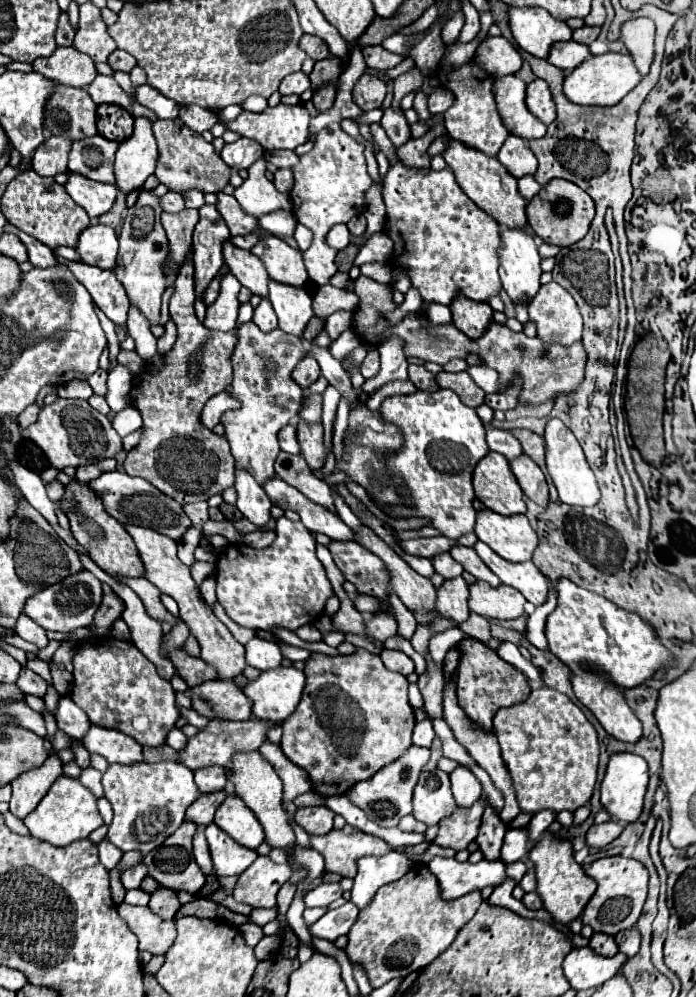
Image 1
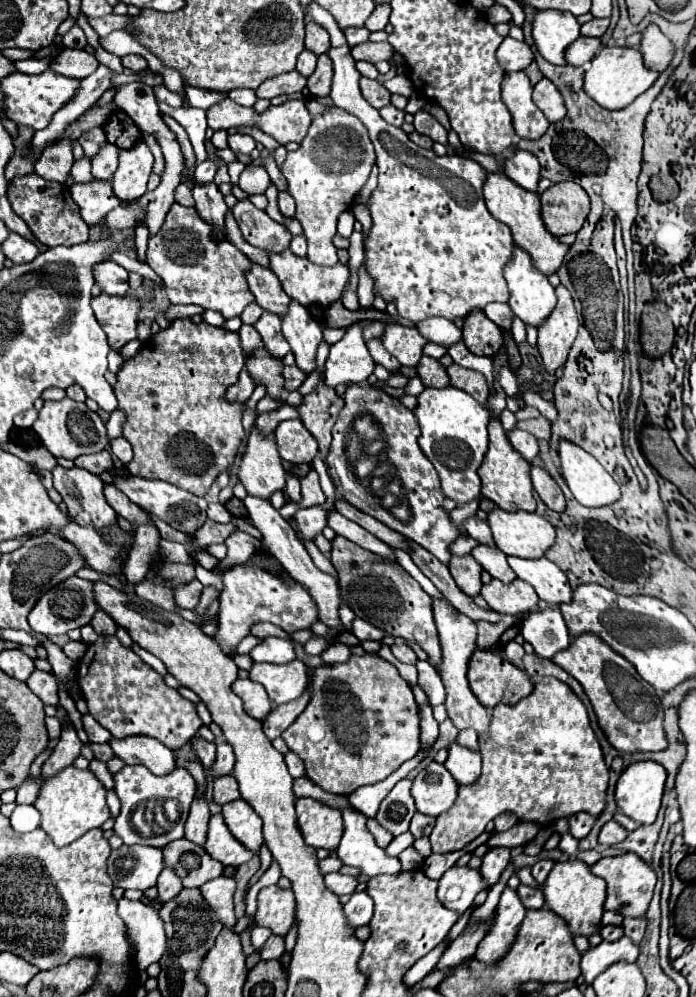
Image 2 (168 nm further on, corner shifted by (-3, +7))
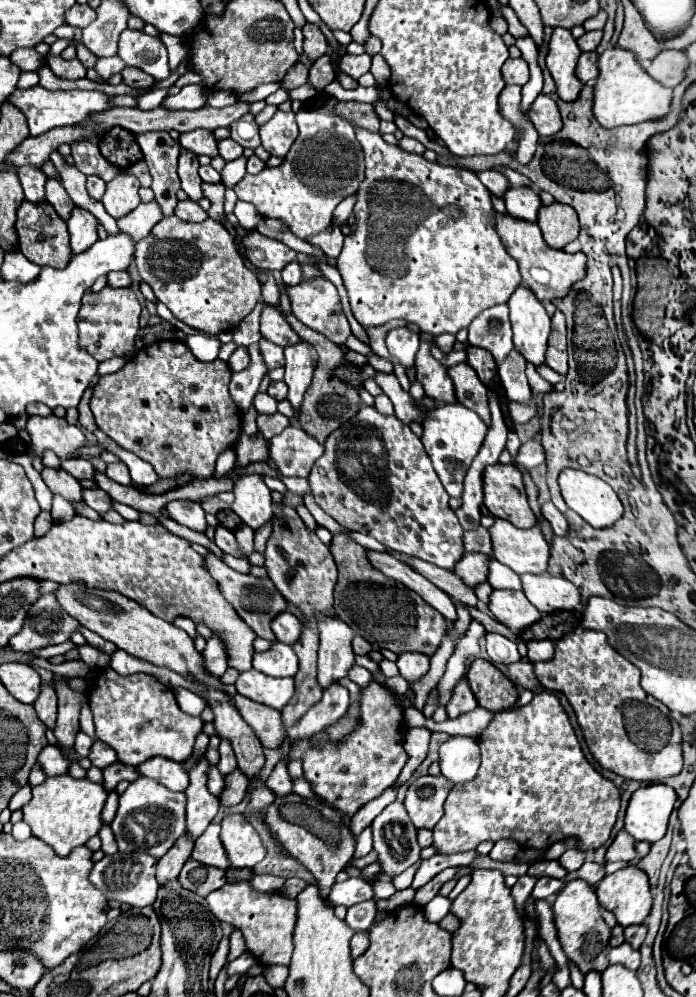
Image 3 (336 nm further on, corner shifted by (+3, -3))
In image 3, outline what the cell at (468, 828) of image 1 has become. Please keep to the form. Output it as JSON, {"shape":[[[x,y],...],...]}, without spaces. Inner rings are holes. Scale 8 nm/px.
{"shape":[[[543,690],[525,706],[497,712],[481,732],[479,748],[479,774],[471,782],[451,788],[445,800],[445,814],[433,828],[433,848],[437,848],[437,854],[473,850],[483,840],[497,842],[501,838],[511,838],[521,848],[549,848],[565,836],[577,836],[581,850],[595,850],[609,838],[621,804],[619,788],[589,764],[571,720],[555,694]]]}

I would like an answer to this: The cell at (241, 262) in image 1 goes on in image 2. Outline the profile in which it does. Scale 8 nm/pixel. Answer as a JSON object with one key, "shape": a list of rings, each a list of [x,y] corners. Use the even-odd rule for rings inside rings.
{"shape":[[[253,264],[251,270],[247,272],[247,282],[249,282],[249,290],[255,296],[255,302],[263,310],[277,314],[277,316],[285,314],[291,298],[283,292],[279,278],[273,274],[273,270],[263,268],[259,264]]]}

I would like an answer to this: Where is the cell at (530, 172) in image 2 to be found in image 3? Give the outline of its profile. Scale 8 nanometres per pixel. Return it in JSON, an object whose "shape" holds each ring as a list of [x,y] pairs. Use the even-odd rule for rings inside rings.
{"shape":[[[519,186],[519,188],[507,188],[505,196],[503,196],[505,204],[507,204],[507,212],[515,218],[523,218],[523,220],[537,220],[537,210],[541,206],[539,194],[533,192],[529,186]]]}

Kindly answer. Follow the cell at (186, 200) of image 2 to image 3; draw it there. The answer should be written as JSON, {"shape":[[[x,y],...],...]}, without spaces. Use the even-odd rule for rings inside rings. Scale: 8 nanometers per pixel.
{"shape":[[[181,200],[179,204],[177,204],[177,208],[175,208],[175,214],[179,216],[179,218],[183,218],[183,220],[187,220],[187,222],[201,222],[203,218],[207,218],[207,212],[199,206],[199,204],[195,204],[193,200]]]}

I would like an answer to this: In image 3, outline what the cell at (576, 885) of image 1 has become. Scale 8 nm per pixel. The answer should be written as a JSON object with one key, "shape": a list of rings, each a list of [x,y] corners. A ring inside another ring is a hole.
{"shape":[[[579,878],[565,882],[565,886],[555,896],[553,916],[555,916],[559,942],[567,954],[567,958],[573,960],[581,968],[583,974],[587,974],[589,970],[603,972],[609,966],[605,954],[609,950],[611,928],[601,918],[601,904],[599,904],[593,888],[585,880],[579,880]]]}

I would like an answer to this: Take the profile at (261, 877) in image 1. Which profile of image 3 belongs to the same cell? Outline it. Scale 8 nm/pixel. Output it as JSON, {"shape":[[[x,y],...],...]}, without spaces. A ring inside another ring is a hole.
{"shape":[[[249,881],[226,883],[205,898],[213,916],[221,922],[229,922],[245,936],[247,950],[259,964],[285,964],[289,966],[293,952],[293,928],[295,928],[295,900],[285,898],[279,892],[257,892]]]}

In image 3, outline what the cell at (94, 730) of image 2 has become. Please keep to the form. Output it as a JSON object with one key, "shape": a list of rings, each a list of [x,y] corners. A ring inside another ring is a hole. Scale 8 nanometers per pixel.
{"shape":[[[95,740],[93,746],[91,746],[91,750],[89,750],[89,760],[93,762],[93,766],[105,768],[105,766],[113,764],[117,760],[117,756],[115,756],[113,748],[109,748],[107,744],[103,744],[101,740]]]}

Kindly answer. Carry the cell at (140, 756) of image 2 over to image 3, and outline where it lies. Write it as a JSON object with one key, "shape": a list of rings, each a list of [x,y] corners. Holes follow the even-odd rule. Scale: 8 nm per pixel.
{"shape":[[[153,756],[153,758],[145,760],[143,764],[139,764],[135,770],[141,776],[157,780],[159,784],[163,784],[169,790],[185,792],[185,788],[187,788],[187,772],[183,770],[183,766],[179,762],[167,760],[163,756]]]}

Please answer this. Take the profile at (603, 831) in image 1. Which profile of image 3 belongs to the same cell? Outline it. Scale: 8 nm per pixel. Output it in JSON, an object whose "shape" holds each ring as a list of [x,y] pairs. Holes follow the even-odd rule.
{"shape":[[[621,830],[615,840],[611,842],[611,846],[607,848],[607,854],[605,854],[605,860],[607,862],[617,862],[617,860],[623,860],[623,862],[629,862],[635,858],[635,848],[633,848],[633,838]]]}

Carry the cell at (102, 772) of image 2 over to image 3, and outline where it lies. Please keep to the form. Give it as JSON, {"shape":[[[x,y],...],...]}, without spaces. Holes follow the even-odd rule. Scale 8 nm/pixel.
{"shape":[[[111,790],[111,792],[107,794],[107,802],[105,802],[105,808],[103,808],[103,822],[105,822],[105,824],[111,824],[113,818],[115,818],[117,798],[119,798],[119,794],[117,794],[115,790]]]}

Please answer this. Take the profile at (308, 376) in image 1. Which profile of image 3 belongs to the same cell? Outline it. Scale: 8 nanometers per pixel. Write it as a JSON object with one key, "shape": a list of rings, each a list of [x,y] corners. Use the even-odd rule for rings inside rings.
{"shape":[[[271,382],[267,388],[267,394],[273,396],[275,400],[285,400],[287,398],[287,384],[285,382]]]}

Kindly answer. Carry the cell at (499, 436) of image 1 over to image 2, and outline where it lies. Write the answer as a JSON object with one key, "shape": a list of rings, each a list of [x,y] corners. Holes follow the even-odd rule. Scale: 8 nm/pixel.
{"shape":[[[513,430],[507,434],[509,436],[509,442],[513,444],[513,448],[527,460],[531,462],[537,454],[539,454],[539,444],[537,444],[537,438],[525,430]]]}

